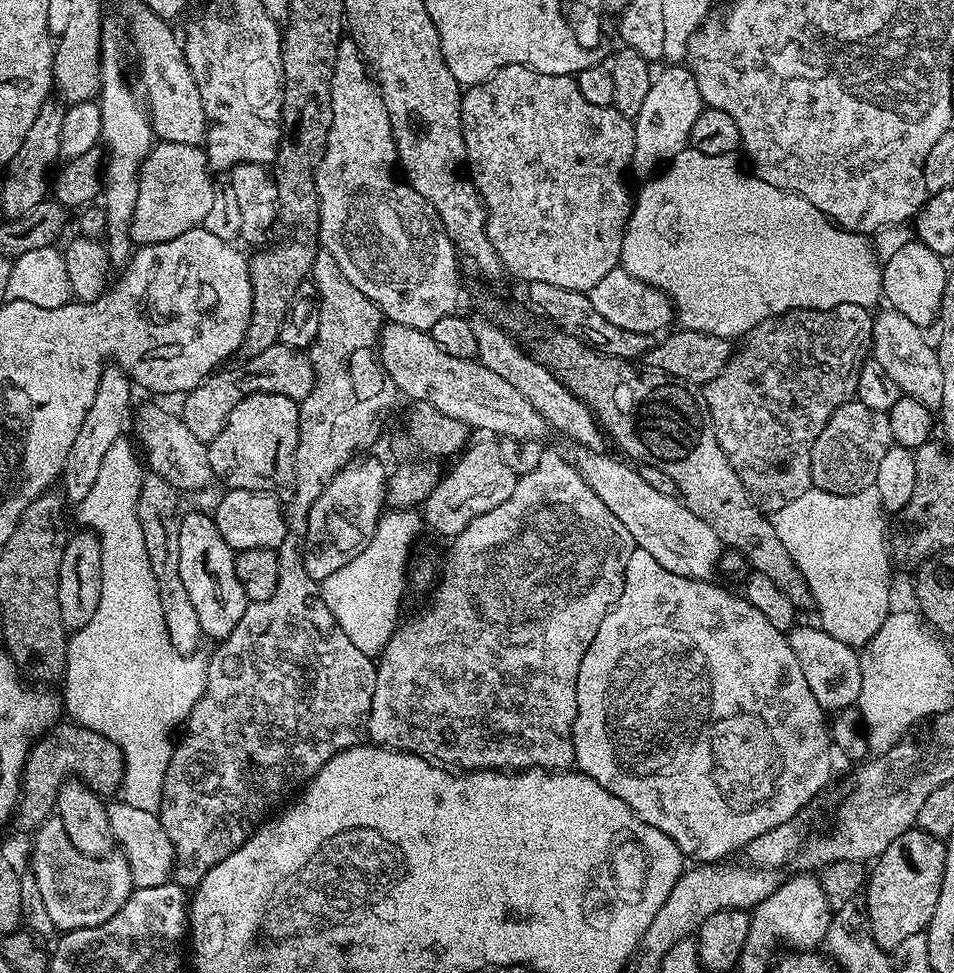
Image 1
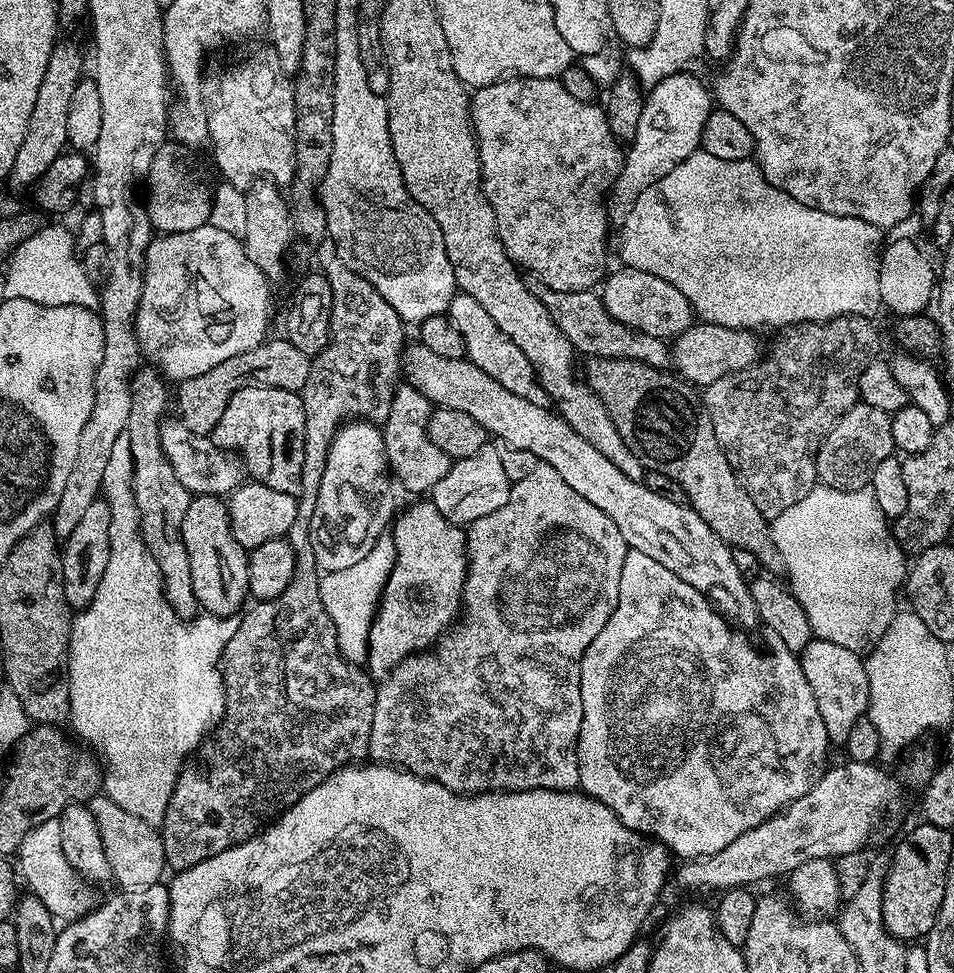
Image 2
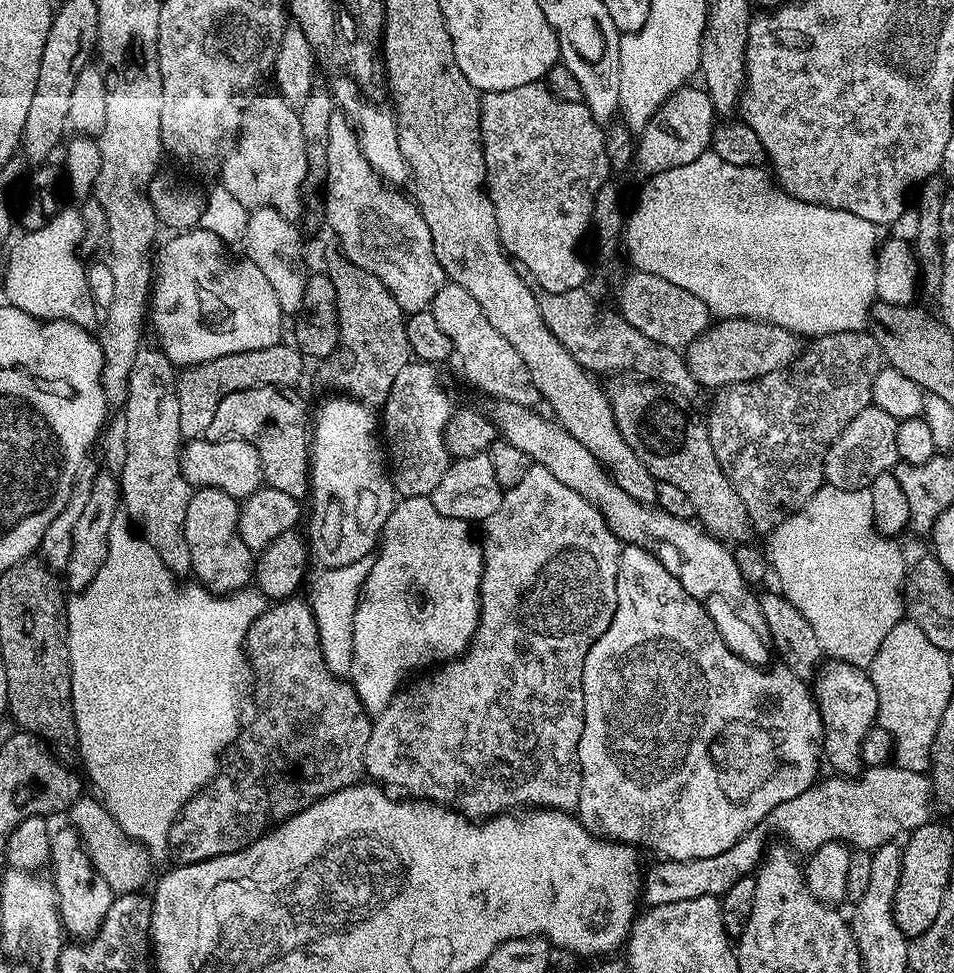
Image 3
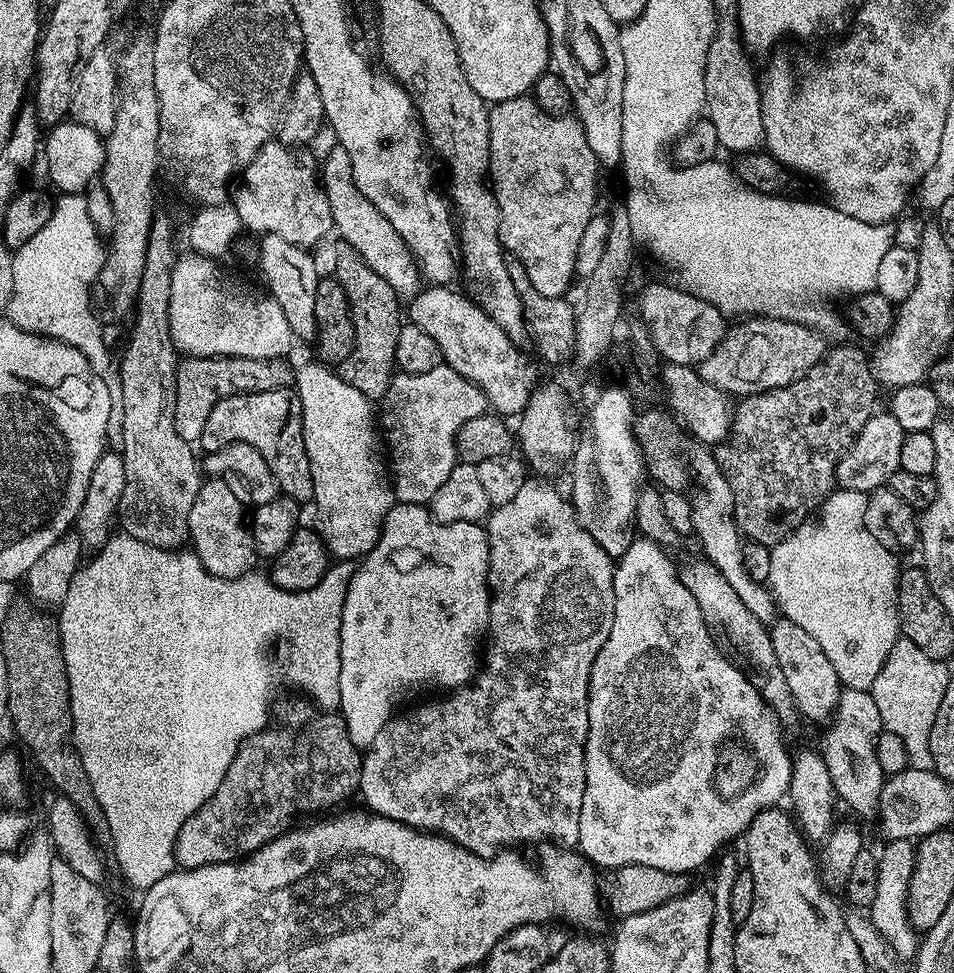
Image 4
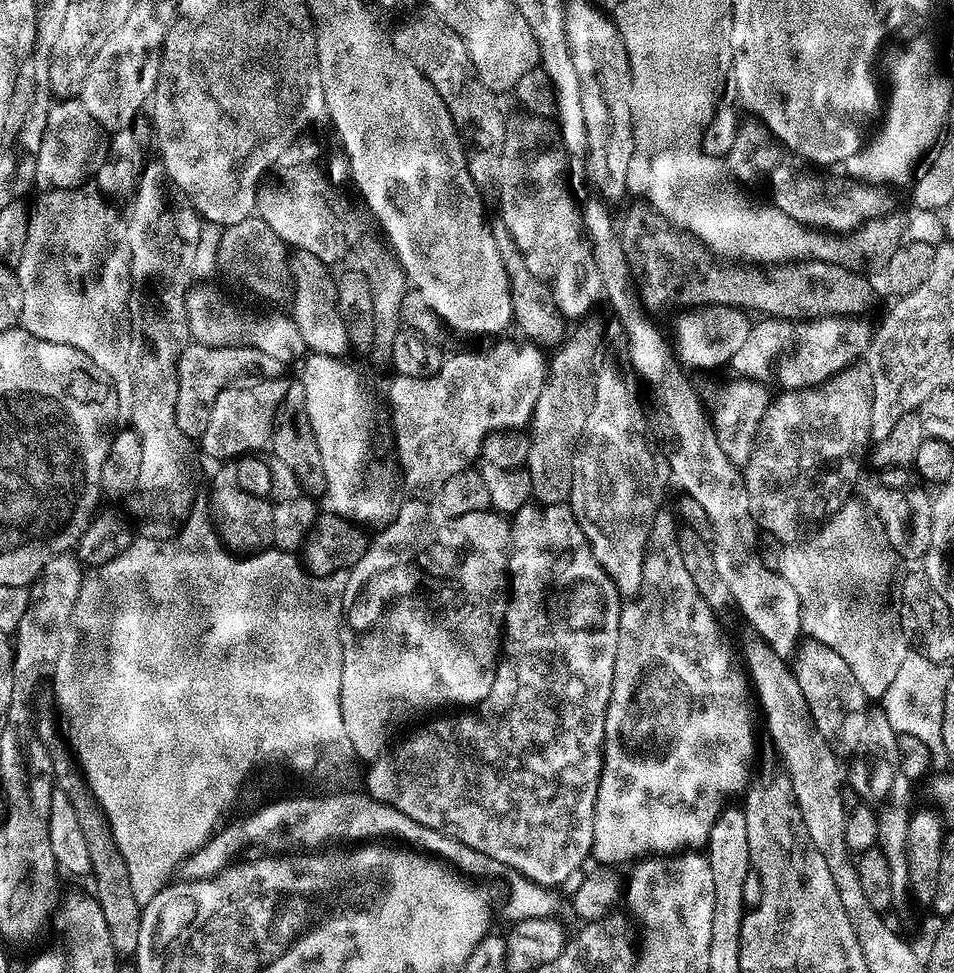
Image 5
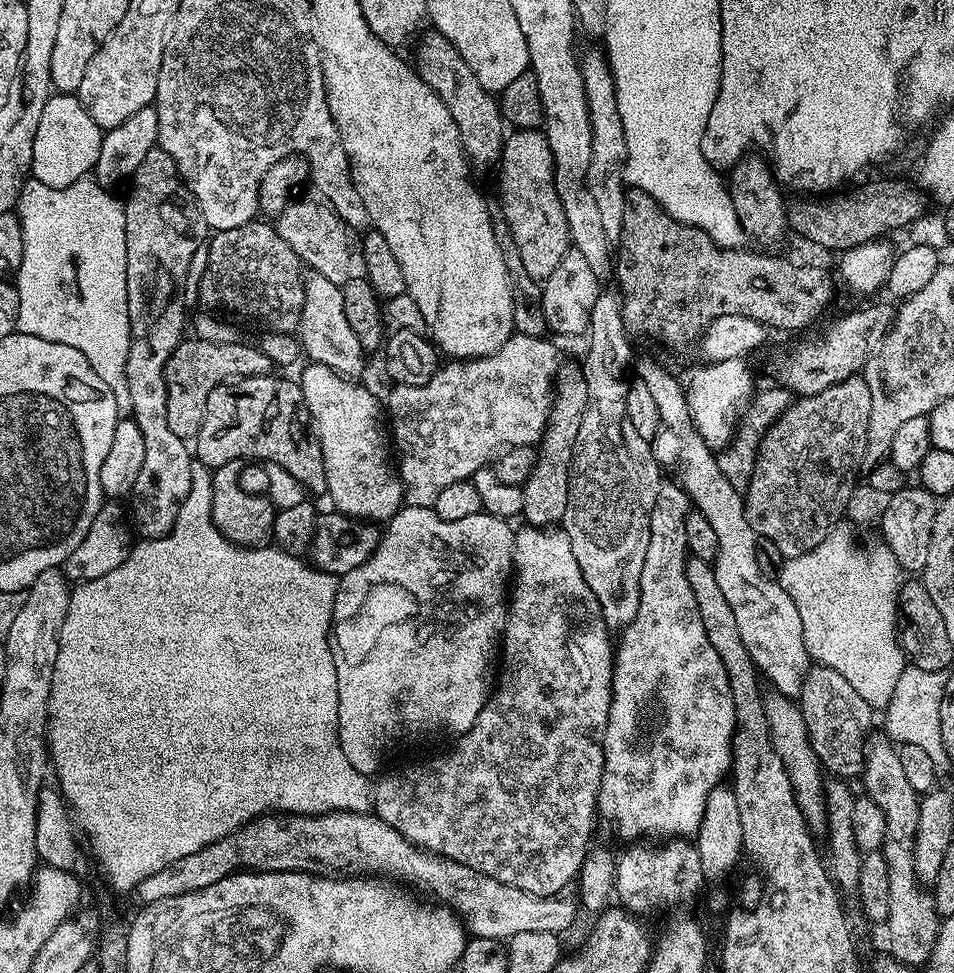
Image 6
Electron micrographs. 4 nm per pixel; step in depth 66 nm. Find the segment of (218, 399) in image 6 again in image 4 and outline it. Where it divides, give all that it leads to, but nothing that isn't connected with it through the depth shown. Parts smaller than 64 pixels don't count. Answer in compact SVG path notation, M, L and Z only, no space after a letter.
M279 388L278 390L262 390L261 392L240 392L236 396L227 396L220 400L214 410L210 410L210 418L206 418L206 430L202 430L198 444L204 447L205 453L217 452L227 448L229 444L252 441L256 432L304 432L302 422L302 402L300 396L292 388Z

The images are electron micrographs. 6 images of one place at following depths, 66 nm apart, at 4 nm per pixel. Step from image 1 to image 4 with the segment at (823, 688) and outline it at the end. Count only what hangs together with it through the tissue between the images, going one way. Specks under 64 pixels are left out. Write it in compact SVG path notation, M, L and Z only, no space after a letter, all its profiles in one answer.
M845 687L827 728L828 733L818 745L818 751L826 762L826 770L830 770L830 782L837 797L860 812L875 813L880 807L880 792L883 790L886 774L882 766L878 766L876 757L876 740L880 736L882 725L878 702L874 702L871 691Z

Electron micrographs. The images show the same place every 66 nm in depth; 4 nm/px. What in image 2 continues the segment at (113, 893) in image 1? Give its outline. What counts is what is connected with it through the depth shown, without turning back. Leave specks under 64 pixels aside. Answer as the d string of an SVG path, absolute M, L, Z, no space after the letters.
M58 818L42 822L32 827L20 843L16 853L16 861L21 879L26 880L27 889L42 900L55 919L62 922L80 920L93 909L91 892L78 886L79 873L75 872L66 862L61 850L61 824Z

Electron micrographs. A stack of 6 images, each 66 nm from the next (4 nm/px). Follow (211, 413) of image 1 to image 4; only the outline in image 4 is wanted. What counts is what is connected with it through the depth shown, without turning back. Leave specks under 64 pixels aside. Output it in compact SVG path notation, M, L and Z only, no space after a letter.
M189 356L181 359L176 366L176 401L174 402L174 426L178 430L178 438L182 438L187 444L195 445L199 441L202 430L206 430L206 418L210 418L210 410L214 410L214 406L218 406L218 402L225 400L227 396L236 396L240 392L292 388L294 368L293 365L288 365L288 362L284 358L275 360L241 356Z

